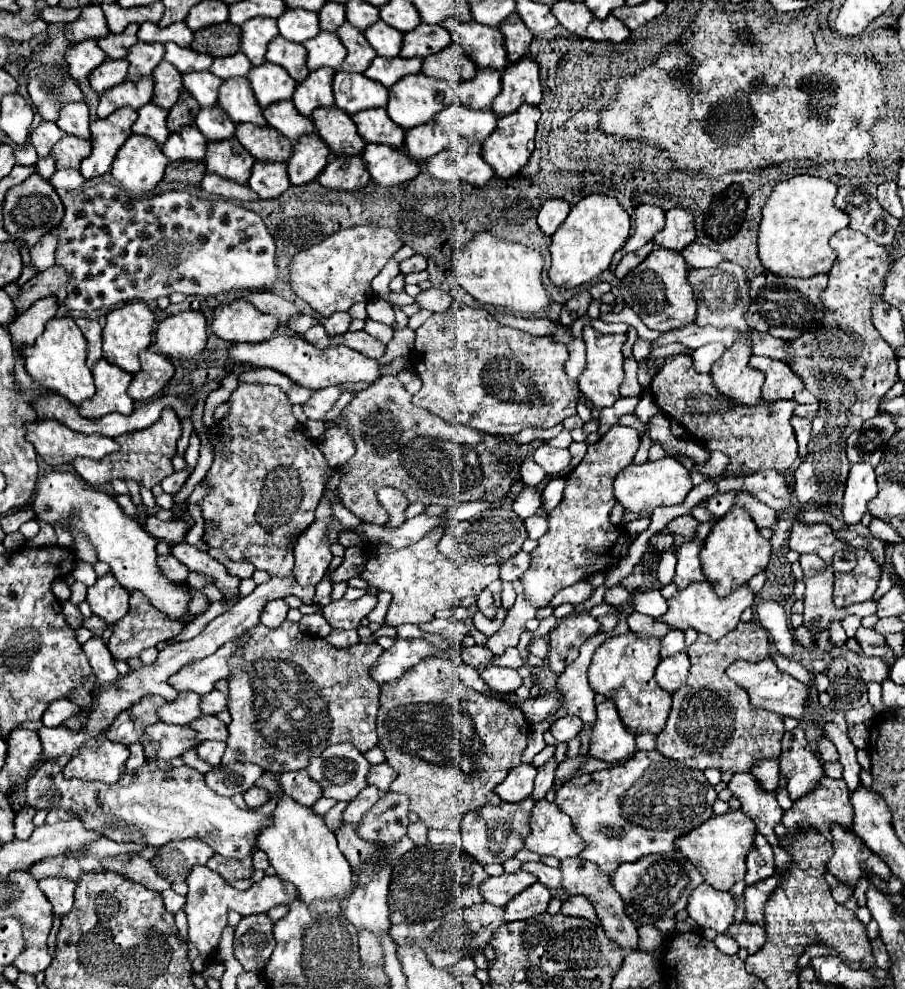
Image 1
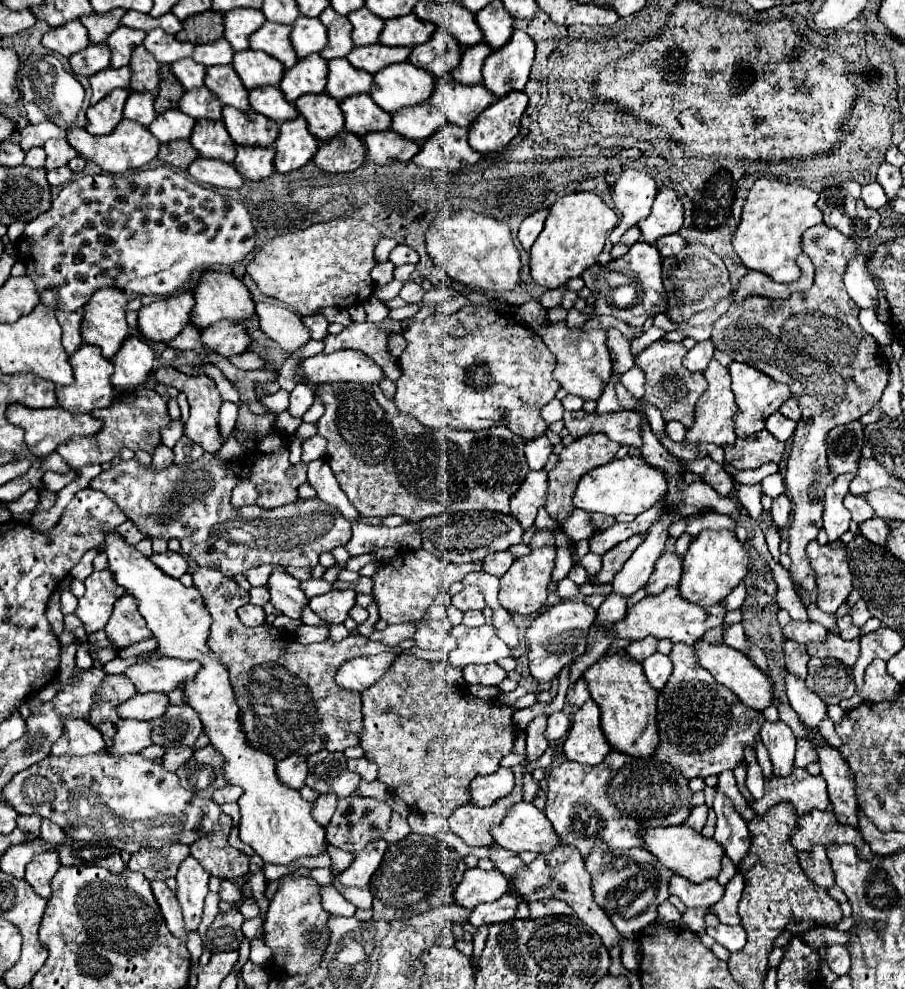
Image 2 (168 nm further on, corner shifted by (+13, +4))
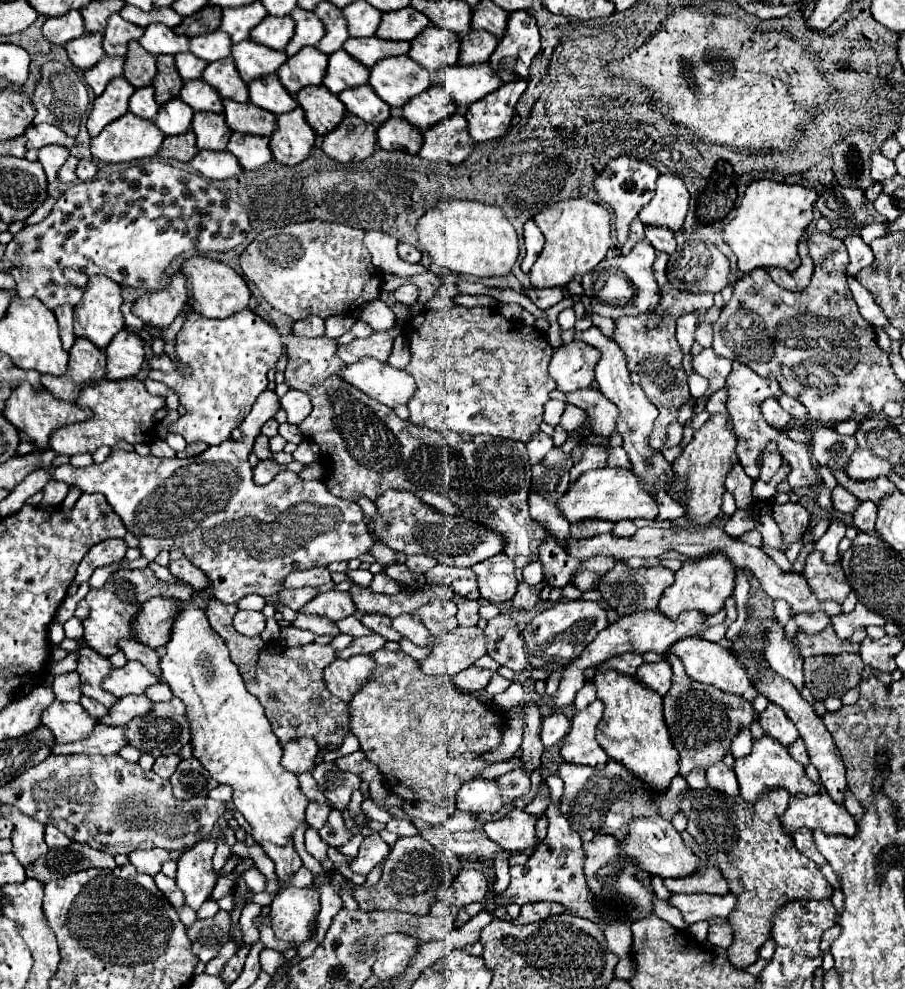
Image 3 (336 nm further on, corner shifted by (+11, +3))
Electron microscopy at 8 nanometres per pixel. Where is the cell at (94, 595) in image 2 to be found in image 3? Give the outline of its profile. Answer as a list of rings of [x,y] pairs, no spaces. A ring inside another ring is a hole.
[[[149,568],[143,570],[119,570],[109,576],[101,588],[91,588],[85,596],[89,604],[89,616],[83,620],[87,644],[101,656],[113,656],[117,652],[117,640],[129,638],[129,624],[135,612],[151,596],[171,596],[171,598],[189,598],[193,588],[189,584],[165,584],[153,576]]]

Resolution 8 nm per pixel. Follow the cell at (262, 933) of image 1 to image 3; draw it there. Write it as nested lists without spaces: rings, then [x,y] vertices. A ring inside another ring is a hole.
[[[219,910],[213,918],[197,920],[189,930],[189,938],[193,942],[193,954],[201,962],[209,962],[217,956],[219,948],[229,940],[231,930],[231,914],[225,910]]]

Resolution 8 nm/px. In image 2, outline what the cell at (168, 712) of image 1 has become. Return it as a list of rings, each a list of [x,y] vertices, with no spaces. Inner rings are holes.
[[[145,693],[145,695],[133,695],[125,703],[117,707],[119,719],[139,719],[149,721],[157,719],[165,707],[169,705],[169,699],[165,693]]]

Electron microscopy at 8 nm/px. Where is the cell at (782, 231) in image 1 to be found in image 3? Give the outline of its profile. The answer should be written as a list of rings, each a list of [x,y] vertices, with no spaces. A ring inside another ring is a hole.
[[[757,180],[747,186],[745,198],[737,210],[737,216],[725,226],[723,240],[737,256],[737,268],[751,272],[755,268],[779,266],[787,272],[799,268],[797,244],[813,220],[813,202],[817,194],[803,186],[779,184],[773,180]]]

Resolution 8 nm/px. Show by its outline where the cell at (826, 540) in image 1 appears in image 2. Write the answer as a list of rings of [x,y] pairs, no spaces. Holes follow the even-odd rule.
[[[811,541],[807,545],[809,563],[815,571],[817,583],[817,607],[827,613],[835,613],[841,603],[847,601],[851,593],[851,569],[847,563],[845,545],[841,541],[819,545]]]

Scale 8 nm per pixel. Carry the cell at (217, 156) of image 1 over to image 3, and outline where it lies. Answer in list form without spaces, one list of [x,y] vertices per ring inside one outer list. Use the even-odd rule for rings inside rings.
[[[197,112],[193,116],[193,132],[197,138],[199,150],[225,150],[231,138],[231,128],[225,122],[223,114]]]

